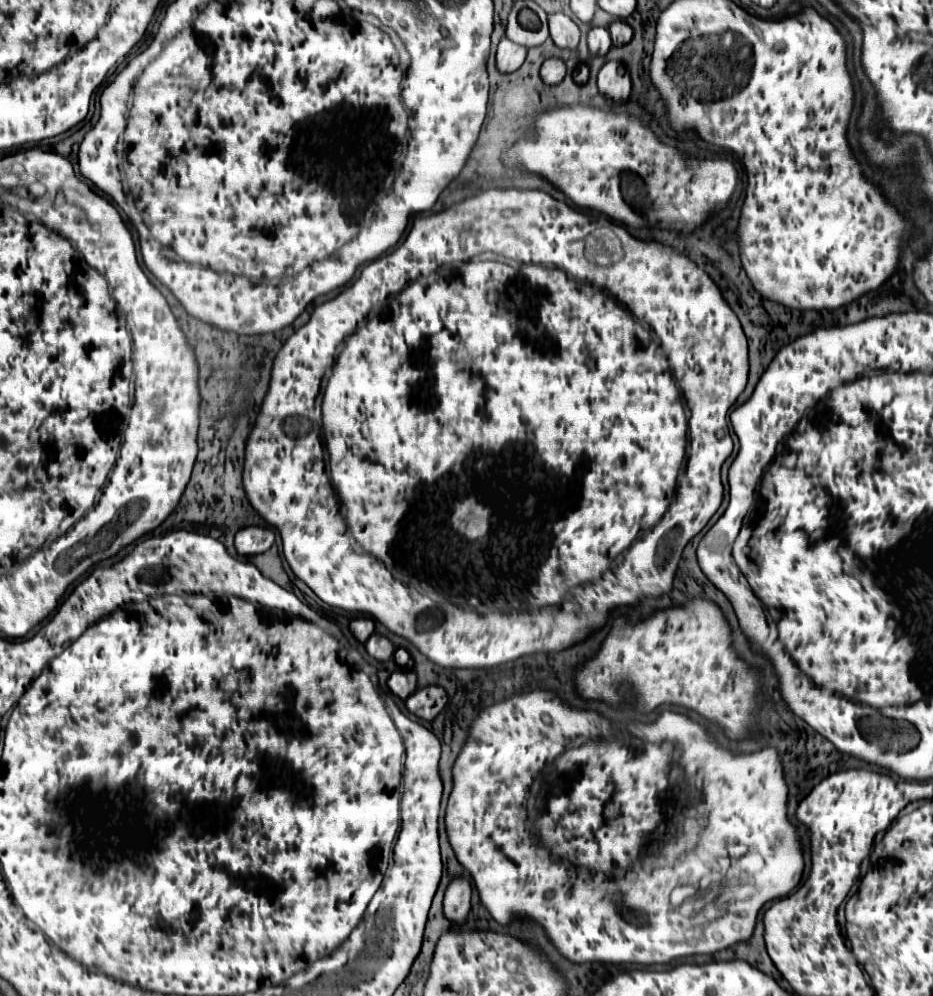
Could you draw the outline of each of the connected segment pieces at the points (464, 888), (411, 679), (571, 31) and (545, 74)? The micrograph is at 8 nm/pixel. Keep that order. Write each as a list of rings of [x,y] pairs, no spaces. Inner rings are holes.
[[[454,879],[444,895],[444,913],[450,921],[462,923],[470,911],[470,881],[468,879]]]
[[[398,669],[390,675],[388,679],[388,687],[390,691],[400,697],[400,699],[406,699],[408,695],[414,693],[416,689],[416,673],[414,671],[406,671],[406,669]]]
[[[554,13],[548,17],[550,23],[550,37],[562,49],[576,49],[580,41],[578,25],[564,13]]]
[[[550,57],[550,59],[546,59],[546,61],[542,63],[540,77],[542,77],[544,83],[556,85],[556,83],[560,83],[560,81],[564,79],[564,75],[566,75],[566,63],[564,63],[562,59]]]

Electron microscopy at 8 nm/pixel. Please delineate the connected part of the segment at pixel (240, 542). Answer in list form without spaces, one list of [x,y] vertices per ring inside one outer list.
[[[244,527],[236,533],[236,551],[240,555],[258,555],[272,547],[274,533],[268,527]]]

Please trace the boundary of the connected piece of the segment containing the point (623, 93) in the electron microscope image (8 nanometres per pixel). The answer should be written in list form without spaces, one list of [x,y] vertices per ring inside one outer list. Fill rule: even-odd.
[[[606,61],[598,73],[598,87],[610,99],[628,99],[630,77],[620,61]]]

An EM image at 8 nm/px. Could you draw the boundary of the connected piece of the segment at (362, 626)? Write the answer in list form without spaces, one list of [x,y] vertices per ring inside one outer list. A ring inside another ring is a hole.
[[[354,617],[350,621],[350,629],[354,633],[354,637],[364,643],[372,633],[374,633],[374,621],[370,617]]]

